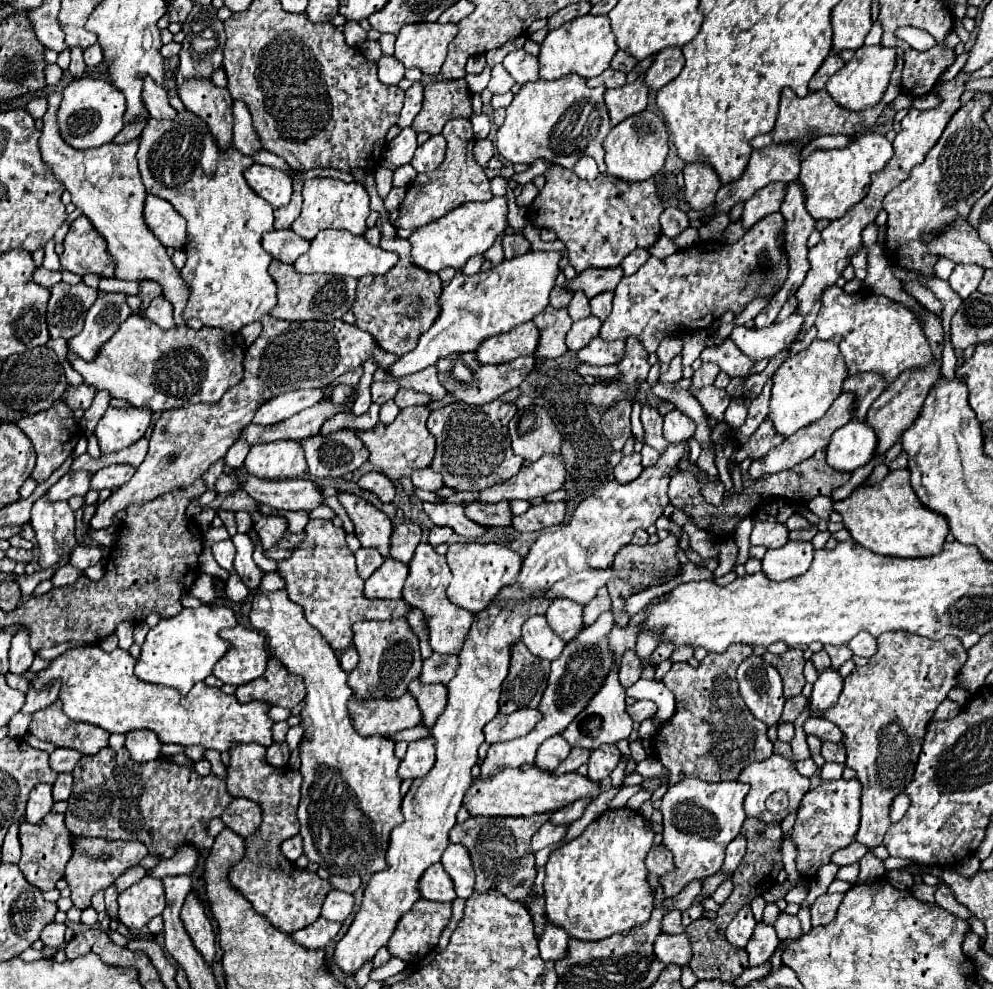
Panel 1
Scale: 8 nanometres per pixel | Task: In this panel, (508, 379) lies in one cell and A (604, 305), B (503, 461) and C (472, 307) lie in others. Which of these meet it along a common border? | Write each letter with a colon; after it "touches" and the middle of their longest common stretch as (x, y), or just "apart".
A: apart
B: touches (477, 404)
C: touches (455, 353)

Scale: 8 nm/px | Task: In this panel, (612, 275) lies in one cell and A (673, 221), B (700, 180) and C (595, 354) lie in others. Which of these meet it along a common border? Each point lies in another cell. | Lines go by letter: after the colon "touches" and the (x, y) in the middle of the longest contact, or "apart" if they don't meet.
A: apart
B: apart
C: apart

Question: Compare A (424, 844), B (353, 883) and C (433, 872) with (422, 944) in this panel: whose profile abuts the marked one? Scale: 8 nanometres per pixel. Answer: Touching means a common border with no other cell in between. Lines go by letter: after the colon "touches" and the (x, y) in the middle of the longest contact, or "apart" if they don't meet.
A: touches (400, 919)
B: apart
C: touches (435, 901)

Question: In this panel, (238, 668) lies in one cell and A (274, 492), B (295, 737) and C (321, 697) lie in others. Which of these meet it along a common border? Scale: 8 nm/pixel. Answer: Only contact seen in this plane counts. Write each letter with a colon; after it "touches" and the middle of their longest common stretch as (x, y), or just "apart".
A: apart
B: apart
C: touches (264, 637)

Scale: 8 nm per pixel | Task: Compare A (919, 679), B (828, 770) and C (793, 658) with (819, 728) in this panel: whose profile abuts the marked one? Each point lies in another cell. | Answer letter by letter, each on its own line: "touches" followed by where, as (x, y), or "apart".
A: touches (836, 726)
B: apart
C: apart

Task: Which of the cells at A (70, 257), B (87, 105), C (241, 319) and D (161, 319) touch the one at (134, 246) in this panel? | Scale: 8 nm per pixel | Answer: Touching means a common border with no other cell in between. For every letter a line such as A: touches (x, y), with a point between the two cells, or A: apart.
A: touches (105, 241)
B: touches (62, 137)
C: touches (138, 168)
D: touches (172, 308)

